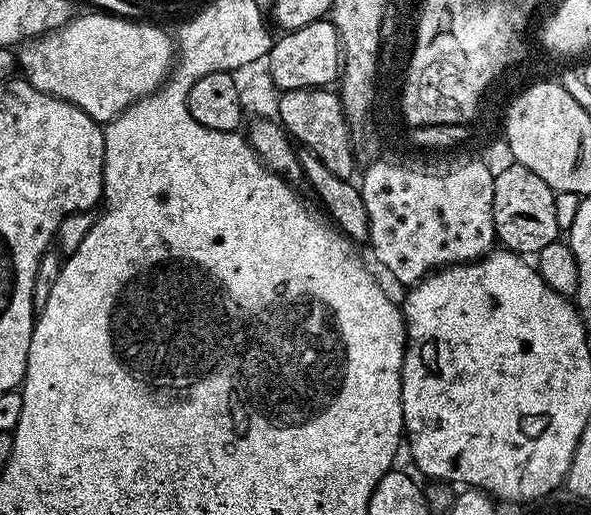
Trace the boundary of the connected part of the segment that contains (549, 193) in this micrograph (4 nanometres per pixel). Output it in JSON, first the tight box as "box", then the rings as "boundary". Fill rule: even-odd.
{"box":[494,164,559,254],"boundary":[[[523,164],[510,165],[494,178],[494,234],[503,249],[519,254],[536,254],[548,246],[548,242],[559,239],[556,222],[555,192],[532,170]]]}

